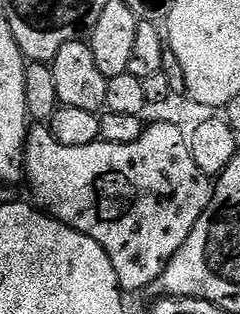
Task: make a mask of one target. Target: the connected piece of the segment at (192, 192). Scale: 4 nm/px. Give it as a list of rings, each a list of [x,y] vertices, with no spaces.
[[[172,123],[145,126],[142,137],[130,141],[130,145],[103,141],[90,145],[62,145],[62,141],[54,137],[51,126],[29,126],[24,146],[24,175],[35,206],[106,249],[124,293],[144,291],[155,284],[174,253],[178,253],[186,237],[190,237],[210,198],[209,180],[201,175],[198,165],[194,165],[189,136]]]

